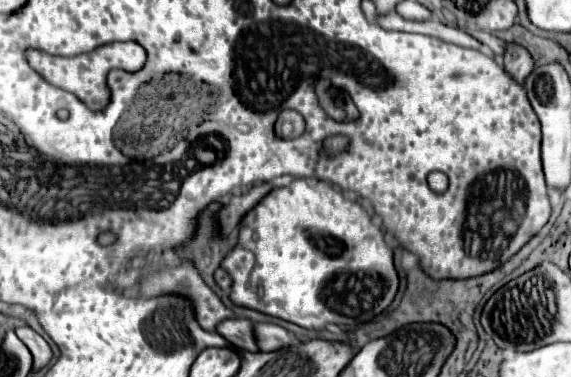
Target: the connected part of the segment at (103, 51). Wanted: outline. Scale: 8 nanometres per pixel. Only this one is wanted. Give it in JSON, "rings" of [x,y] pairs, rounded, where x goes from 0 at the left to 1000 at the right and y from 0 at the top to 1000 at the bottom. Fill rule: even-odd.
{"rings":[[[196,111],[186,122],[172,122],[172,133],[140,143],[140,149],[123,149],[123,154],[74,143],[70,133],[46,133],[46,159],[91,228],[102,228],[109,239],[137,249],[137,260],[144,260],[161,292],[179,292],[187,281],[193,263],[186,196],[196,180],[214,180],[224,191],[245,186],[256,164],[256,133],[238,111]]]}

